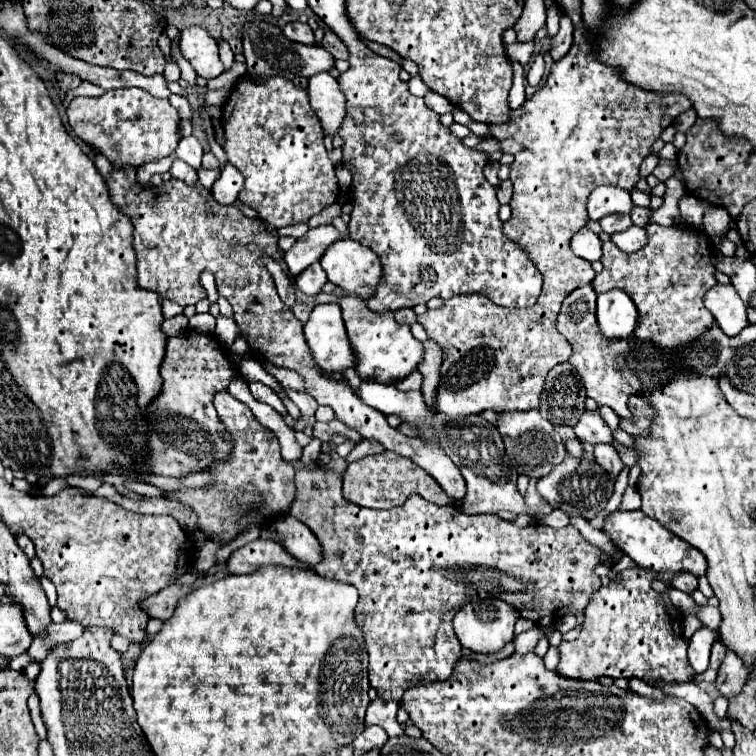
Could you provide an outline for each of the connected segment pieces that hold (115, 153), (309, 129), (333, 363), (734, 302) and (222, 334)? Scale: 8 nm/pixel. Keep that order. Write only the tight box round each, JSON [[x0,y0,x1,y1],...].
[[68,87,180,169],[222,77,338,229],[304,303,354,369],[704,283,748,337],[214,315,246,347]]

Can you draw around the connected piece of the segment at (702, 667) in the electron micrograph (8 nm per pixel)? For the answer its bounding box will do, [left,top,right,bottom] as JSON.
[688,627,718,673]

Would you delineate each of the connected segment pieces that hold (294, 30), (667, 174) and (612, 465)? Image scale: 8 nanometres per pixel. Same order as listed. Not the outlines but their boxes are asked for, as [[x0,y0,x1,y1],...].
[[284,21,314,45],[652,159,676,181],[594,443,624,477]]

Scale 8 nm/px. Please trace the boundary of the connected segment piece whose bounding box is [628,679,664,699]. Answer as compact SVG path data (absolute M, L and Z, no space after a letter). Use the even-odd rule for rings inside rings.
M630 679L628 683L630 683L630 691L634 691L634 693L638 693L642 697L650 697L650 699L662 699L664 697L664 693L660 693L658 689L654 689L652 685L648 685L648 683L640 681L640 679Z

